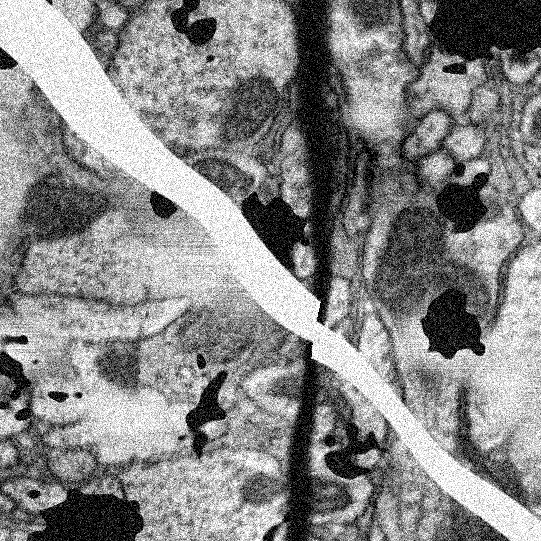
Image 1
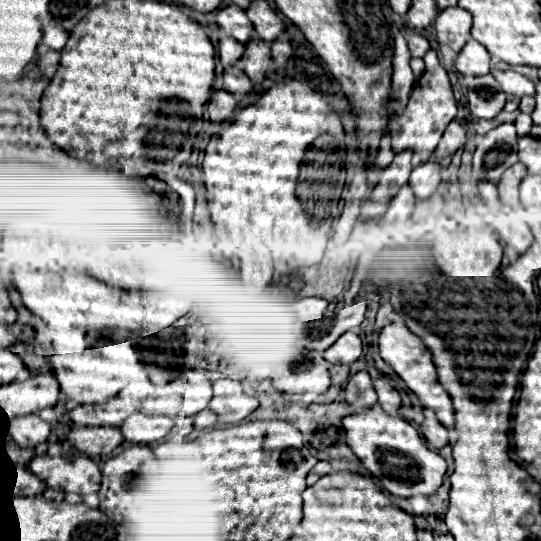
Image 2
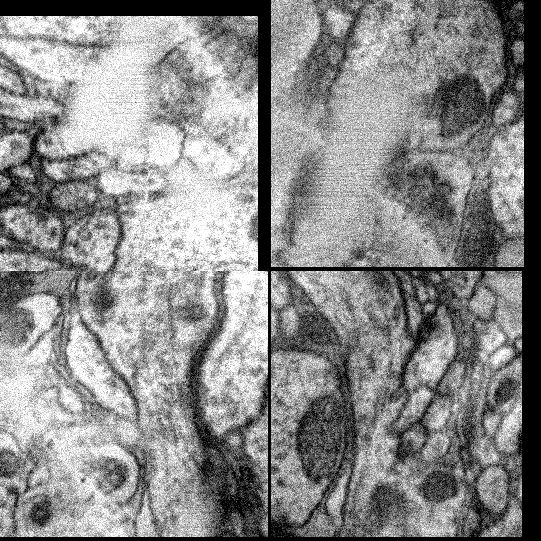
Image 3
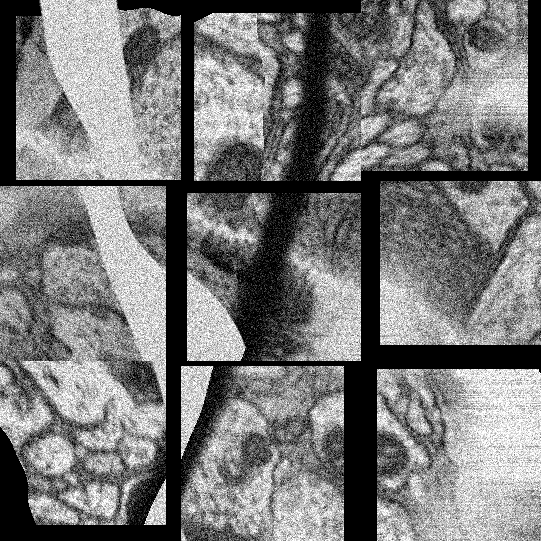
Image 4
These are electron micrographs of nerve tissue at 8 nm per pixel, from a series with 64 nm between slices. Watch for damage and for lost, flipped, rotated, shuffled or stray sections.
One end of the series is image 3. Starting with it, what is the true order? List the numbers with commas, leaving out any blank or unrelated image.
3, 1, 2, 4

